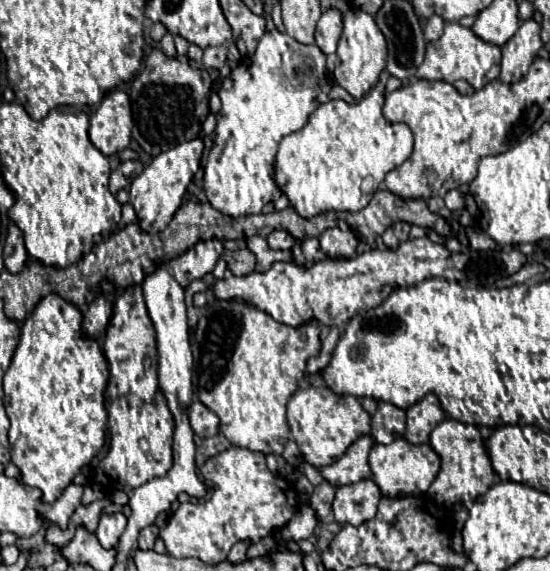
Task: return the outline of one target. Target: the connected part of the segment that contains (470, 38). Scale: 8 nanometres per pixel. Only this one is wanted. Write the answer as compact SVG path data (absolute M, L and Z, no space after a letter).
M445 23L445 33L435 43L427 45L425 61L415 75L419 79L439 79L447 83L465 79L473 89L481 89L499 77L499 65L501 49L497 45L485 43L469 27L463 27L459 23Z

